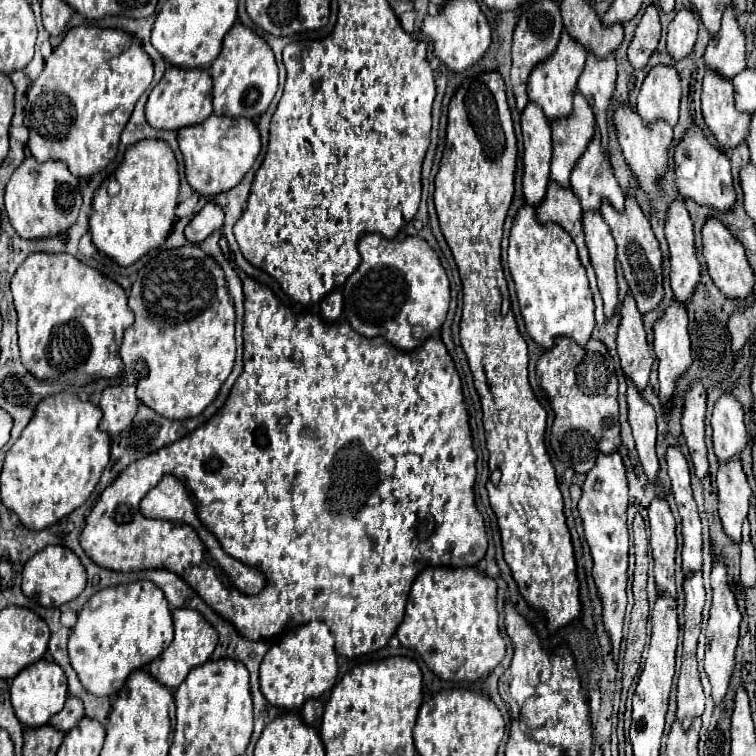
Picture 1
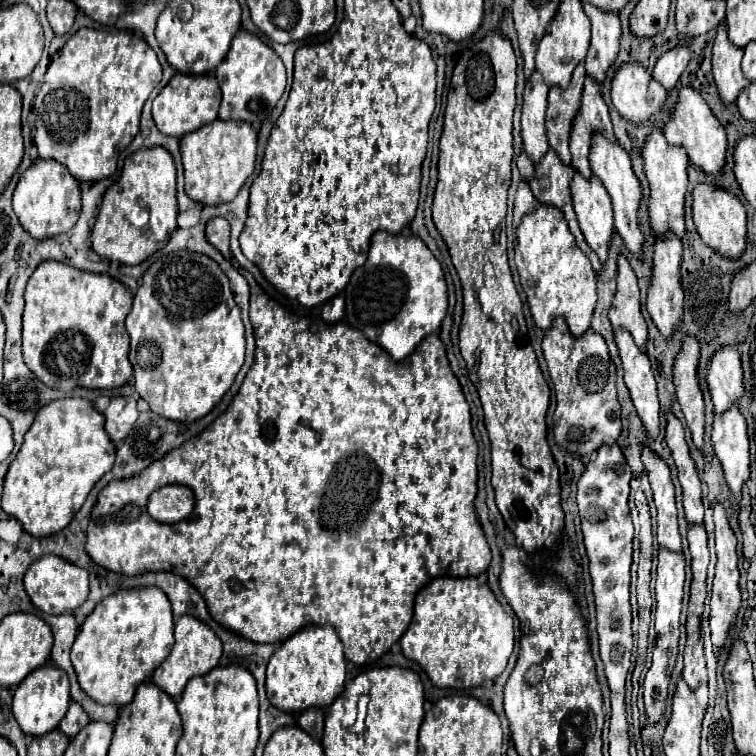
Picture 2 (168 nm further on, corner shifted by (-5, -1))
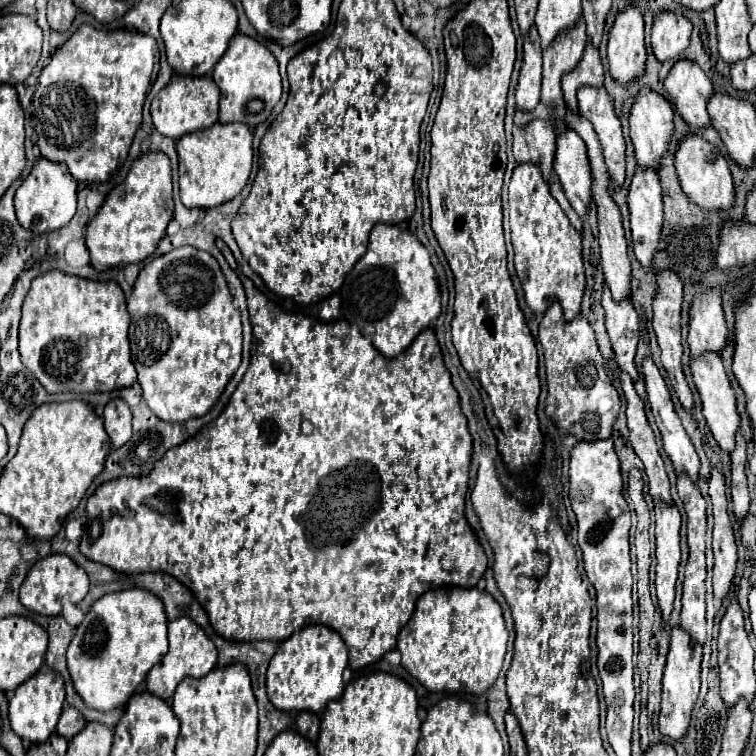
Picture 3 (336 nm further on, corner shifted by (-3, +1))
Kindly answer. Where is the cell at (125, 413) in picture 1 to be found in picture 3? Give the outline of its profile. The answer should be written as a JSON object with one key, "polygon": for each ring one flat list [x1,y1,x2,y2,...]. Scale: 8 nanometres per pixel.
{"polygon":[[112,398,104,408,104,428,112,440,112,446,122,446,132,434,132,412,122,398]]}

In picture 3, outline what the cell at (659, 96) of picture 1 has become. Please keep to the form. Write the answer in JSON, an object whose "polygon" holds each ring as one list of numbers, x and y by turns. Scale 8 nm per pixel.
{"polygon":[[662,12,654,18,652,28,652,50,656,60,678,60,678,56,688,48,692,34,692,24,676,12]]}

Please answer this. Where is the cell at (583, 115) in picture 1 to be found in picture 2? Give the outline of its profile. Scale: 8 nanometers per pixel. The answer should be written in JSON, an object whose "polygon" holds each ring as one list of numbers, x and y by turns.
{"polygon":[[580,62,574,72,568,88,550,86,548,94,548,110,546,110,546,136,548,144,556,148,564,164,570,164,572,154,568,148,572,120,580,108,580,92,584,86,584,62]]}

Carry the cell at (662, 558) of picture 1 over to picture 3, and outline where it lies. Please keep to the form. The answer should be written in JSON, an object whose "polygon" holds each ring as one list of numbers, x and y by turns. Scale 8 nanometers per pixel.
{"polygon":[[620,372,620,380,622,380,624,396,628,402,626,418,628,418,628,430,630,430,630,444,634,452,640,456,640,460,644,462,644,472,650,482,650,496,658,502,672,502,670,482,668,482,664,462,654,440,654,432,644,414,644,402,634,392,634,384,628,374]]}

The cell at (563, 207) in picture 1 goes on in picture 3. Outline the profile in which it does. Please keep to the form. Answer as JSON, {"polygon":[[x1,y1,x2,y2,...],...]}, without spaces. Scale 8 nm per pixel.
{"polygon":[[532,120,526,128,514,126,512,154,514,154,514,158,516,158,516,164,534,162,534,164,540,168,542,178,550,184,552,196,558,200,558,204,560,204,562,210,566,212,570,224,572,224,578,232,582,232,582,222,580,222,578,214,572,210,570,202,566,200,558,178,554,176,554,150,556,150,556,134,554,134,550,122]]}

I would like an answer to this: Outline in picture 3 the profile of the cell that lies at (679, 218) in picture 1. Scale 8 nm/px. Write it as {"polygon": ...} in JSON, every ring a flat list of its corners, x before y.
{"polygon":[[642,90,638,96,636,96,636,102,632,106,632,112,630,112,630,138,634,142,634,148,636,148,636,164,640,168,652,168,652,170,660,170,660,160,662,156,668,152,670,148,670,142,672,142,672,136,674,136,674,112,670,108,670,102,652,92,652,90]]}

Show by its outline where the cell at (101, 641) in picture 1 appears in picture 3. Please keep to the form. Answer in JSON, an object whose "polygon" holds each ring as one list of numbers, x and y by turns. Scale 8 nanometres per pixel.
{"polygon":[[120,590,94,602,68,646,68,672,74,688,94,710,124,706,148,670,168,650,168,618,160,598,146,590]]}

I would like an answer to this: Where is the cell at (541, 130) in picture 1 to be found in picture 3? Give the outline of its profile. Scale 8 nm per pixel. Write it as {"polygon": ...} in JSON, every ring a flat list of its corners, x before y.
{"polygon":[[536,28,524,38,524,64,520,70,520,78,516,84,516,108,518,110,534,110,540,102,540,84,542,84,542,50,540,36]]}

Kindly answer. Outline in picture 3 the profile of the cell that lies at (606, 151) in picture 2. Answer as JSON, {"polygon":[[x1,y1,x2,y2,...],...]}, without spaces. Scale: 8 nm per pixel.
{"polygon":[[580,88,578,90,580,114,586,116,600,140,602,156,608,172,608,180,616,186,624,184,626,164,624,164,624,136,618,116,612,108,612,98,604,88]]}

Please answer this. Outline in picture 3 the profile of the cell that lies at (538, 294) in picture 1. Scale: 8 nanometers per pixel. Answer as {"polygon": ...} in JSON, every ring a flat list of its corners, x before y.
{"polygon":[[526,164,516,166,510,188,508,188,508,208,510,208,510,230,512,230,512,246,514,246,514,268,522,282,526,304,532,312,546,312,550,308,550,302,558,300,564,308,564,318,572,322,572,318,580,316,580,304,586,290,586,278,584,278,584,262,582,262,582,238,568,222,566,214,562,212,556,198,550,194,550,186,542,180,538,166]]}

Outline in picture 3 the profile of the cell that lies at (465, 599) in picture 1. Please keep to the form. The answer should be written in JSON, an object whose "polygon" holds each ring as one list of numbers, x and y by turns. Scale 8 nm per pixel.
{"polygon":[[442,586,418,598,410,622,398,634,398,642,402,666,428,690,482,694,502,670,508,630,500,604,488,592]]}

